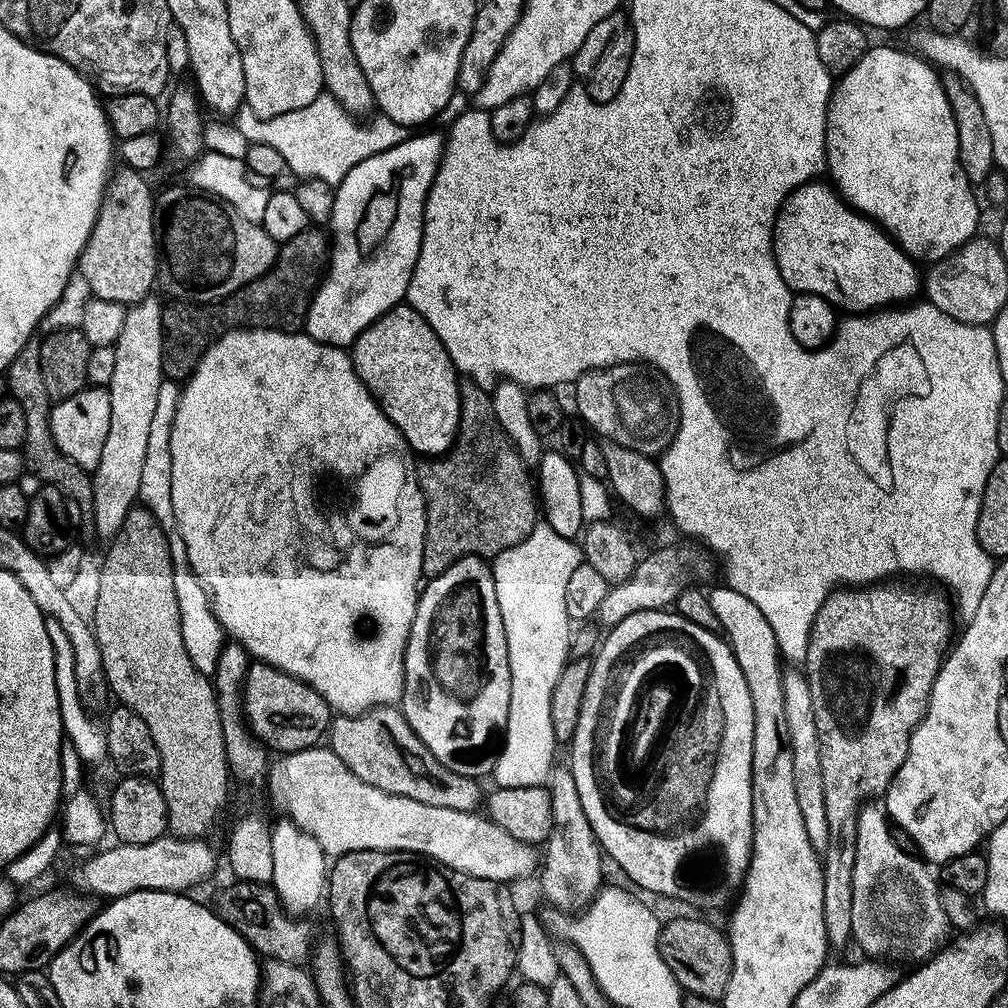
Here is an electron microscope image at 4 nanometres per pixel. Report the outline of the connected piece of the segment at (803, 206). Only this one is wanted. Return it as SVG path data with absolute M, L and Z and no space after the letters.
M809 180L795 188L784 199L772 231L774 258L788 289L818 294L844 314L874 312L915 301L922 292L917 261L876 221L856 211L831 183L822 181Z

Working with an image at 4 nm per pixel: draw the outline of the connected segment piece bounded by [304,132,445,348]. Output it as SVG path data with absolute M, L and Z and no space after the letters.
M442 132L409 135L398 146L363 159L335 187L334 210L328 223L329 231L333 232L330 236L329 265L308 308L305 335L324 345L351 347L362 329L368 328L377 317L388 312L407 295L410 274L417 262L424 233L425 198L444 155L444 141Z

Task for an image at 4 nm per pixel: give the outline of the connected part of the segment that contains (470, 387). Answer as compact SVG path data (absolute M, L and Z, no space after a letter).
M465 379L460 386L460 417L458 418L458 426L456 427L456 437L452 443L452 447L447 452L435 457L424 458L419 462L416 468L416 476L414 472L414 480L419 488L424 492L424 557L422 558L421 573L425 577L431 578L442 574L456 560L461 560L464 556L479 556L481 558L495 558L506 549L514 547L518 542L522 542L532 533L533 528L537 527L536 512L538 516L538 492L534 487L533 477L528 477L528 468L524 465L524 460L520 457L517 445L511 440L506 432L502 430L502 426L498 426L498 418L494 414L494 406L492 405L492 397L489 389L484 388L480 384L474 383L473 380Z

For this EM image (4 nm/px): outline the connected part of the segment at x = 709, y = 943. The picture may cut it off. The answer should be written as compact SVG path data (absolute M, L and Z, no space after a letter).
M676 916L663 921L659 944L662 958L685 993L723 1001L732 973L732 947L721 929L719 932L714 925L692 916Z

